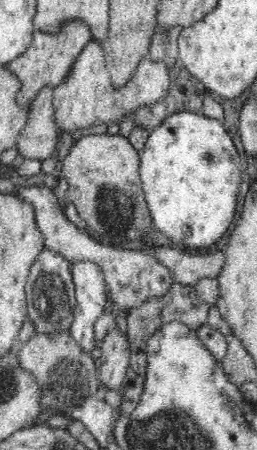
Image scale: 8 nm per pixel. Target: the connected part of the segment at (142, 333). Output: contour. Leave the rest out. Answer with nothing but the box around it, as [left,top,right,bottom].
[118,282,211,416]

